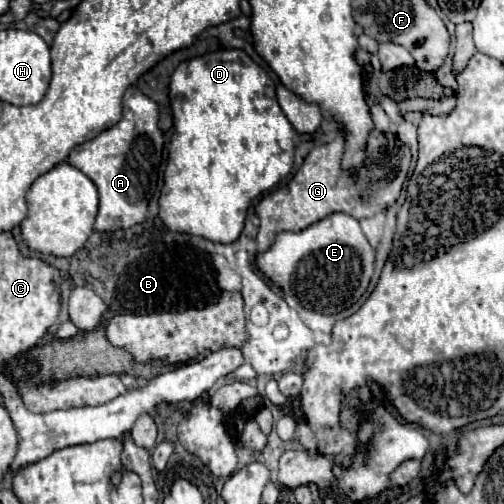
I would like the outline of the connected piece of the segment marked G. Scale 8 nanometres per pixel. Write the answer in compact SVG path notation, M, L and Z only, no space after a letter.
M338 134L336 140L324 146L316 146L306 156L304 164L286 186L270 192L266 198L258 202L256 206L256 214L260 218L260 228L256 236L258 252L264 252L274 242L278 232L304 230L310 224L334 212L346 212L358 220L368 218L374 216L380 208L388 208L396 202L410 166L410 150L406 146L394 140L392 134L370 134L368 160L358 180L352 180L348 174L342 172L340 168L342 154L344 154L344 138L342 134Z

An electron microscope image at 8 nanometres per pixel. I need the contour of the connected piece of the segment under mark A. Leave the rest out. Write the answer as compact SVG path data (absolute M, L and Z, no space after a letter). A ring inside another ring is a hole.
M130 86L126 90L122 104L124 104L122 120L116 126L104 130L94 140L80 144L68 156L68 164L78 168L80 172L84 172L98 188L100 206L98 206L96 222L94 222L96 232L126 230L136 224L142 224L146 220L150 198L156 190L156 180L158 180L158 170L160 170L160 160L162 160L162 146L164 146L164 136L158 128L158 106L148 96L144 96L136 86Z

